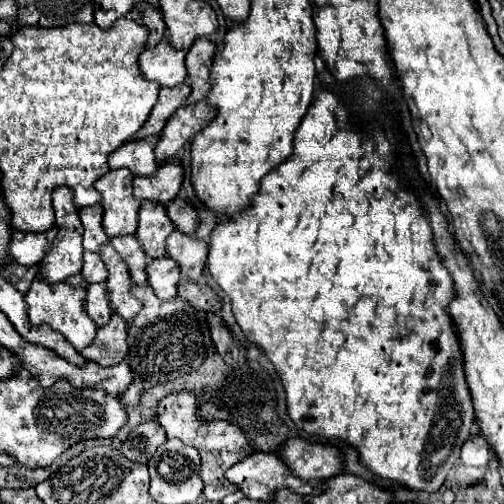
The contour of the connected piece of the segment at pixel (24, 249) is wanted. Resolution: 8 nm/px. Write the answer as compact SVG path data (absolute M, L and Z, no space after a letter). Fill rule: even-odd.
M47 230L39 234L31 232L13 232L9 242L9 254L21 264L21 266L35 266L43 260L43 256L49 252L51 242L55 238L57 230Z

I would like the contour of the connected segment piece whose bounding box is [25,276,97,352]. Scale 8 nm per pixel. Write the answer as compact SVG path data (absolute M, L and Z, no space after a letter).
M37 276L31 284L31 290L25 296L25 302L29 306L27 308L27 320L35 326L39 326L39 324L51 326L55 332L63 334L65 340L71 342L77 352L81 352L83 348L87 348L95 340L95 334L97 334L97 326L87 316L85 306L83 306L85 304L85 292L87 290L83 286L69 286L65 282L47 284L45 280L39 280L39 276Z

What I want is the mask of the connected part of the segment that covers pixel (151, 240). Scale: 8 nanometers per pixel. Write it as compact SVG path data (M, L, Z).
M145 200L139 212L139 226L135 238L141 242L149 260L165 256L165 240L173 230L175 226L167 218L165 206Z

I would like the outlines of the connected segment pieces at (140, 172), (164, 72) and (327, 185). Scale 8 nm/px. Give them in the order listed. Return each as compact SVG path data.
M147 136L143 140L131 140L111 152L109 156L109 170L127 168L133 172L133 176L151 176L159 164L153 156L153 148L157 144L159 136Z
M163 38L155 48L145 48L139 56L143 78L155 80L159 86L177 86L185 80L185 50L175 50Z
M319 92L313 100L307 116L295 132L293 154L279 164L271 174L261 180L259 192L253 196L251 206L235 216L235 222L221 222L211 234L207 268L221 290L231 298L231 308L245 338L255 344L275 366L281 384L285 388L287 414L299 430L311 436L339 440L341 444L359 452L359 462L383 480L397 482L407 490L437 492L449 478L455 462L459 460L461 446L469 438L469 428L475 420L471 394L465 384L463 356L457 342L457 334L451 318L445 314L445 306L453 300L453 284L449 272L441 266L435 252L431 226L419 206L415 192L395 172L395 142L383 132L367 136L349 124L349 116L339 98L331 92Z

